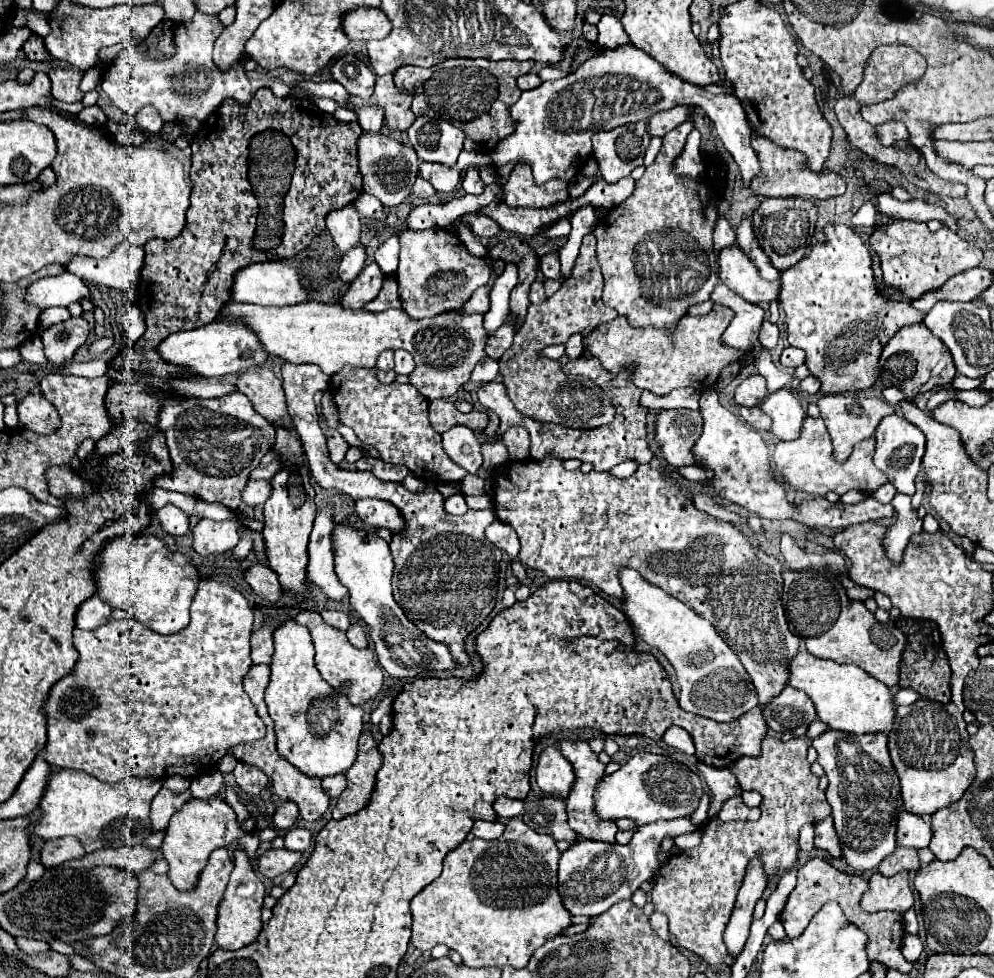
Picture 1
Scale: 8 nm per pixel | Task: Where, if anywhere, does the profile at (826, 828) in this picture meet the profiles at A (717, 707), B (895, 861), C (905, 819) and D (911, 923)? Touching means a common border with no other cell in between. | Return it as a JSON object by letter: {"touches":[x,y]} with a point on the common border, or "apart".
{"A":"apart","B":"apart","C":"apart","D":"apart"}

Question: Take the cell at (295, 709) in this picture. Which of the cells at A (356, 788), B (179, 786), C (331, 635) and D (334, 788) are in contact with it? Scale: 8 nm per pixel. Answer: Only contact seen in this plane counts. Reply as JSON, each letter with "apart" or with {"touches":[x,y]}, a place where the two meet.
{"A":{"touches":[356,752]},"B":"apart","C":{"touches":[317,668]},"D":{"touches":[332,775]}}

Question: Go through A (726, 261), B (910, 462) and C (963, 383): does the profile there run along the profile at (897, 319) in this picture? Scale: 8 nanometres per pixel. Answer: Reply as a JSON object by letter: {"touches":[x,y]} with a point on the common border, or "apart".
{"A":{"touches":[779,289]},"B":"apart","C":"apart"}

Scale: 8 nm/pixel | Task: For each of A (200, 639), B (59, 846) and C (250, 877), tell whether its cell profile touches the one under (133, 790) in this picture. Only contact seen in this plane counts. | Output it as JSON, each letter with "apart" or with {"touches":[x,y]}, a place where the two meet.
{"A":{"touches":[108,781]},"B":{"touches":[73,837]},"C":"apart"}

